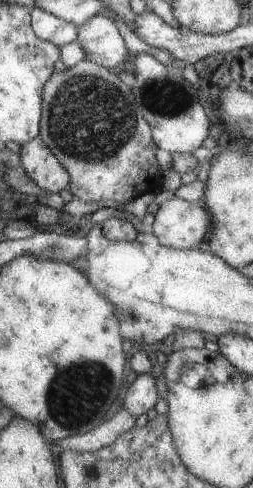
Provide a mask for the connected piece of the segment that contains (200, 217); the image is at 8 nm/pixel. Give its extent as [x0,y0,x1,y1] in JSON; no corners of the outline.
[148,195,210,250]

